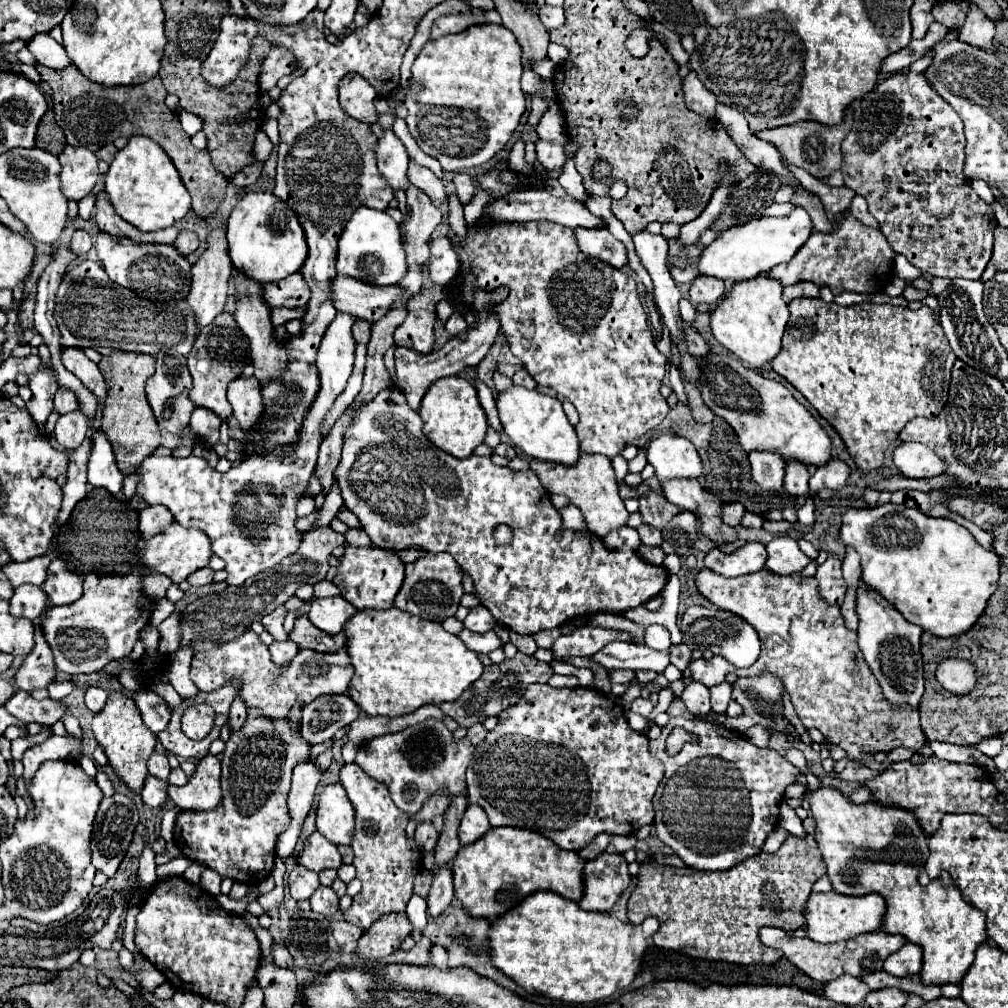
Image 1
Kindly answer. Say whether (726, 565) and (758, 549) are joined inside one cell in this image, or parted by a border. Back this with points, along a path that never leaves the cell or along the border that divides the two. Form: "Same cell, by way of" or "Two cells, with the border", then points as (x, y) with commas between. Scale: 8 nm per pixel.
Same cell, by way of (742, 557)

